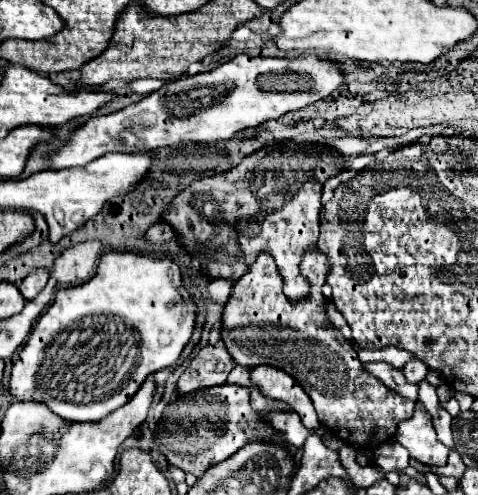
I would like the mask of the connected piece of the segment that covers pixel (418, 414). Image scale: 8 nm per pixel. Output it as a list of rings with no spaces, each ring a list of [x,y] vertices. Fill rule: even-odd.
[[[420,403],[416,405],[412,419],[398,425],[396,441],[410,451],[410,457],[434,467],[444,465],[450,453],[450,449],[436,439],[432,417],[428,411],[424,411],[424,407],[420,407]]]

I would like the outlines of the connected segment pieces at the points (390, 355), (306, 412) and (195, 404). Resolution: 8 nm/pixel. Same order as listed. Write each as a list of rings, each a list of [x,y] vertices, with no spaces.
[[[353,345],[353,348],[356,350],[362,363],[380,361],[391,364],[393,367],[398,369],[403,368],[407,362],[416,358],[411,352],[394,346],[390,346],[381,350],[360,349],[356,345]]]
[[[252,367],[250,379],[264,397],[278,399],[278,401],[284,401],[286,405],[290,405],[292,411],[296,411],[300,415],[304,427],[308,427],[312,431],[320,429],[322,423],[316,417],[312,401],[308,399],[306,391],[300,387],[300,383],[296,383],[296,379],[292,379],[286,371],[280,371],[278,367]]]
[[[228,383],[182,395],[178,401],[170,403],[164,409],[162,417],[154,427],[156,447],[160,449],[160,453],[166,455],[168,463],[196,477],[202,477],[202,473],[212,463],[228,459],[252,437],[264,441],[284,441],[282,435],[278,435],[258,417],[256,411],[250,409],[248,391],[244,387]]]

